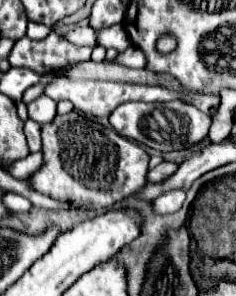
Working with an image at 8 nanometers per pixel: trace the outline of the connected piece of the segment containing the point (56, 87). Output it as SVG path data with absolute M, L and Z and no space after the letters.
M55 80L45 86L45 96L59 100L69 100L75 104L75 110L83 112L89 118L107 118L113 108L123 102L157 102L157 92L145 86L113 84L113 82L73 82L73 80Z

